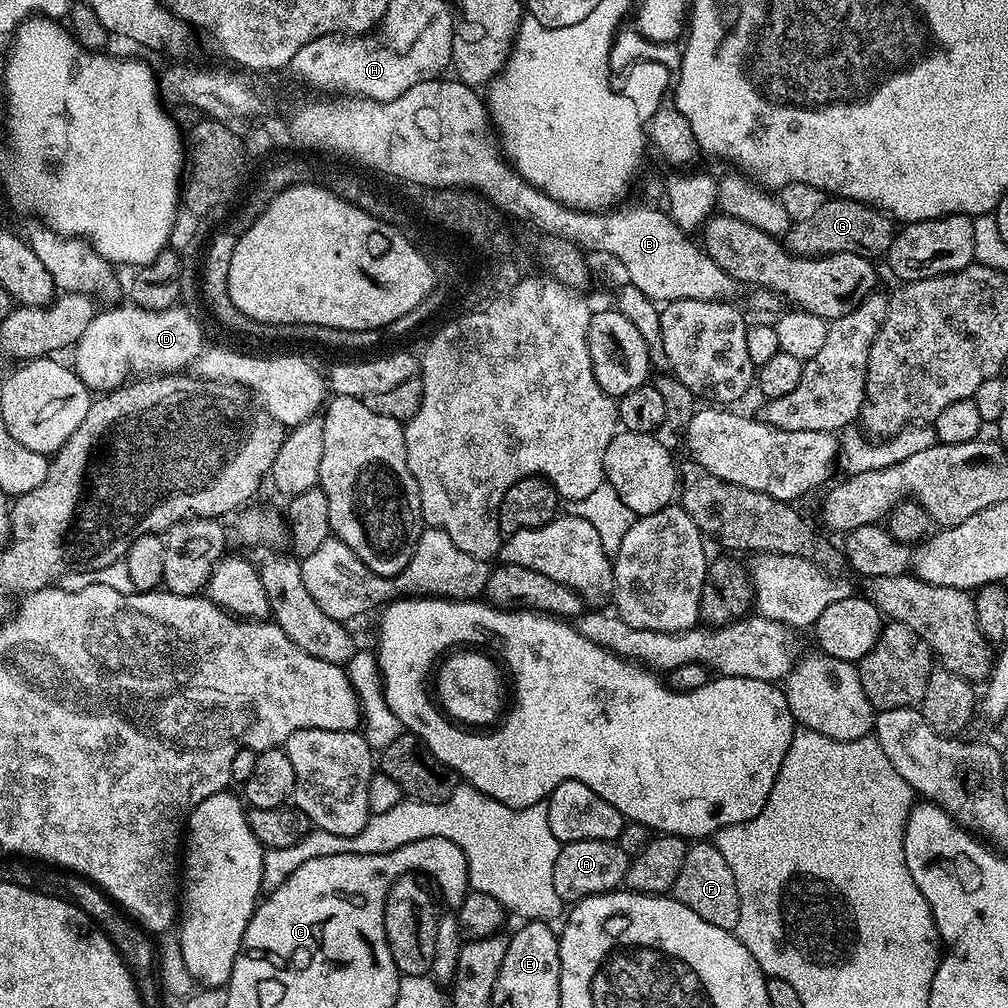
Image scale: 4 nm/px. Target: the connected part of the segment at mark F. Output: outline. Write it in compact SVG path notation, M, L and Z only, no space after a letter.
M689 843L684 865L682 870L678 870L678 878L670 894L682 902L682 906L690 906L698 918L710 922L710 926L718 926L727 932L732 932L738 926L738 882L734 882L734 870L730 870L715 843Z

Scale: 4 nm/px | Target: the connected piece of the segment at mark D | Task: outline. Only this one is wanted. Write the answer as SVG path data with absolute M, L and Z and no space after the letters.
M108 306L105 310L97 311L96 317L92 319L90 324L86 326L86 330L82 330L82 336L78 338L76 344L74 345L74 353L76 352L76 364L74 363L74 371L77 376L79 376L80 381L84 383L84 385L91 385L92 380L92 370L98 370L99 374L102 376L112 376L114 378L118 376L124 375L126 372L136 372L140 374L150 374L159 370L165 370L168 372L172 372L175 370L184 370L184 368L193 363L199 357L202 349L205 347L204 340L200 337L200 324L195 320L194 317L191 316L190 313L187 312L186 309L180 308L181 306L173 306L171 308L163 308L161 312L155 312L154 310L146 310L145 308L137 308L135 306L127 306L128 308L110 308L114 306Z

